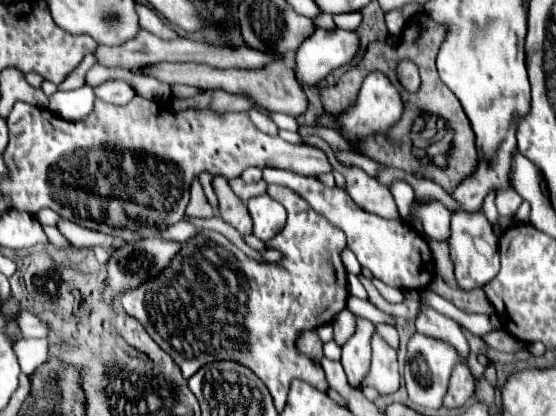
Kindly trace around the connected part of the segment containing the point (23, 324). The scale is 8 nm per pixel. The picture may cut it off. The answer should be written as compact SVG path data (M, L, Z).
M21 311L17 317L17 323L23 331L23 337L47 337L49 335L49 327L45 325L45 321L29 311Z

